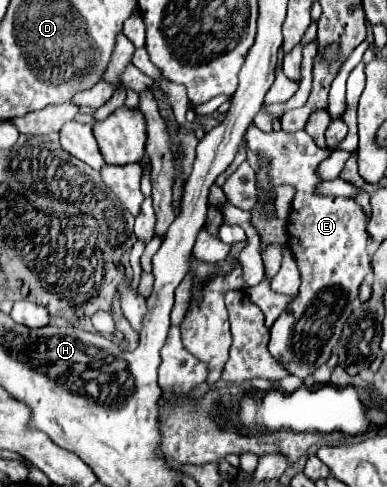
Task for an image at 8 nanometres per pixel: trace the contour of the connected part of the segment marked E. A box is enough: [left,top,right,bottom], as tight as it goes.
[247,123,371,379]

